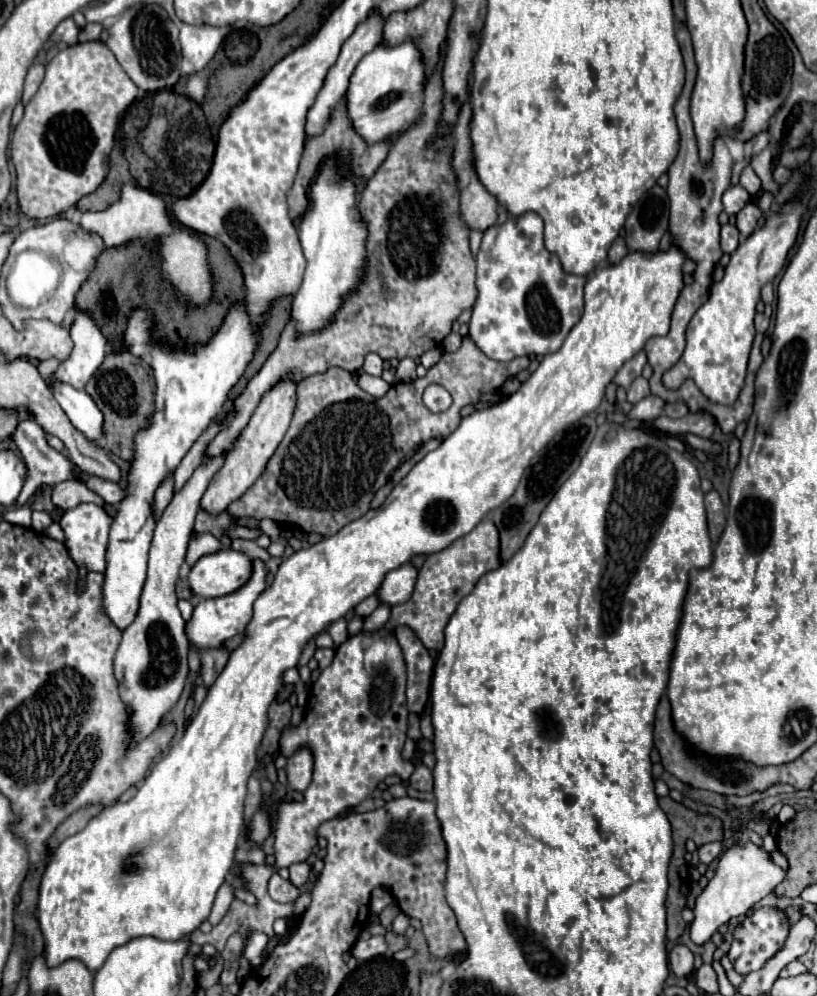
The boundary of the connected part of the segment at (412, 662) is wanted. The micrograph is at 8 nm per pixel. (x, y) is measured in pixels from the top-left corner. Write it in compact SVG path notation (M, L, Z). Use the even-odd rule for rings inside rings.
M404 625L396 627L396 637L404 651L404 659L408 667L408 689L406 689L408 703L406 705L410 711L420 713L430 695L434 661L410 627L404 627Z

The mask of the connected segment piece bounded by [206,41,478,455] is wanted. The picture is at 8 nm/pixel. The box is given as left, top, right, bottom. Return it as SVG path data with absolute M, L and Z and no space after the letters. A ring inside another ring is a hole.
M446 41L440 49L440 61L434 69L434 73L428 79L426 85L426 97L424 97L424 115L420 121L410 127L392 147L386 157L386 161L380 165L376 175L366 183L362 197L358 201L358 211L362 215L362 221L368 229L368 241L366 241L366 265L362 271L362 279L354 287L352 293L342 301L342 309L334 313L334 321L318 331L318 333L298 333L294 321L290 321L280 337L280 343L276 351L268 357L264 367L254 375L242 395L234 399L236 405L236 417L216 435L216 439L208 445L206 455L220 455L222 451L230 449L240 431L248 425L250 415L254 413L256 405L260 403L260 397L274 387L280 379L294 379L302 381L308 375L324 373L328 367L342 367L350 373L358 371L362 367L362 361L368 353L378 353L382 359L402 359L412 357L418 359L422 353L426 353L432 347L440 347L446 335L452 329L454 319L466 311L472 309L478 297L476 291L476 261L470 251L468 233L470 229L464 225L460 217L460 191L458 191L458 177L450 165L450 153L454 151L454 139L452 131L454 125L446 125L442 121L442 65L444 65L444 53L446 53Z

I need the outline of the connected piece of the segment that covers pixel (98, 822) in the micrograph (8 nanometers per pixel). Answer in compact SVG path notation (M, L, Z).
M672 245L668 251L652 255L628 253L616 265L606 263L598 267L596 273L588 277L584 289L586 305L580 321L572 327L556 353L542 357L538 369L514 395L496 407L484 407L464 417L460 427L450 433L438 449L426 453L378 509L348 523L336 535L294 551L280 563L272 585L266 587L254 603L254 617L250 625L246 625L244 641L230 651L226 667L208 689L206 699L192 717L182 739L152 767L136 797L106 807L80 833L62 841L46 865L40 881L38 923L50 967L68 959L78 959L90 971L98 971L112 949L136 937L150 935L176 941L198 929L210 915L216 891L234 865L238 837L244 827L246 783L256 769L256 751L268 727L268 707L282 687L284 671L298 665L304 645L324 627L376 593L388 571L408 563L418 553L438 553L458 537L470 533L488 511L500 507L514 493L534 455L542 453L556 433L602 403L606 385L614 379L624 361L634 357L650 337L668 333L670 315L684 285L680 269L684 259L684 253Z

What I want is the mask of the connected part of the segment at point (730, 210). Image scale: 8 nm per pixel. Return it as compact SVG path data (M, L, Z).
M732 185L724 193L724 199L722 201L724 201L724 211L728 215L736 215L750 201L750 195L748 195L748 191L742 185Z

